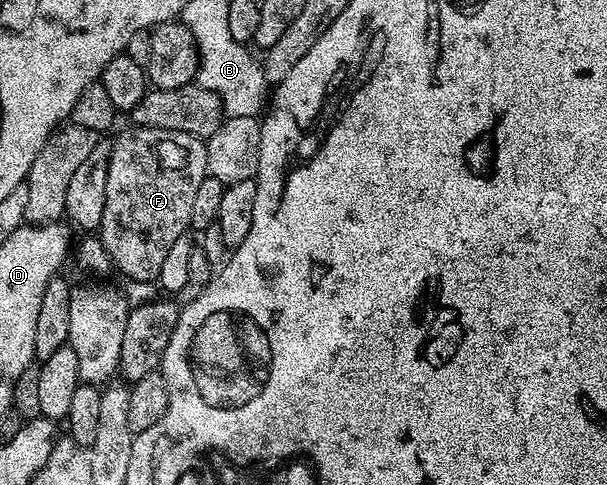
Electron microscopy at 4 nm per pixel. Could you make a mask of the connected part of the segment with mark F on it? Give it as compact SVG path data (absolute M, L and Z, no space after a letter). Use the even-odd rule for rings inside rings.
M133 126L132 131L124 131L115 136L110 153L110 173L106 173L106 210L102 213L102 225L98 232L106 253L110 253L113 268L125 275L125 280L137 283L151 283L170 245L178 237L186 234L190 227L190 208L194 206L194 196L198 185L202 185L208 174L208 152L205 140L199 135L178 133L170 129L150 129Z

